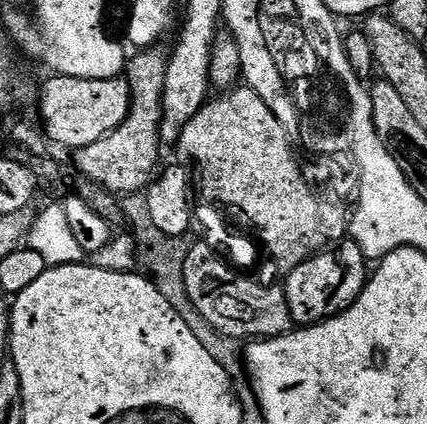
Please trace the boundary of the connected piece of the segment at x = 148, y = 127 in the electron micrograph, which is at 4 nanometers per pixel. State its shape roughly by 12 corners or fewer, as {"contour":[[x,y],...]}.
{"contour":[[167,58],[126,61],[123,124],[76,151],[80,177],[140,194],[158,173]]}

